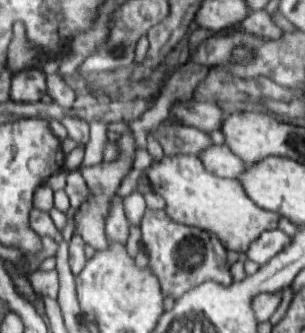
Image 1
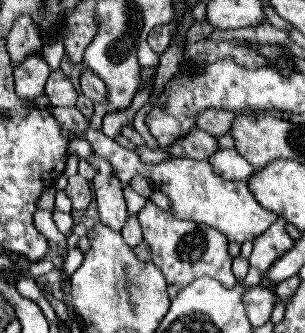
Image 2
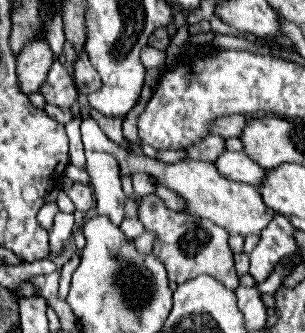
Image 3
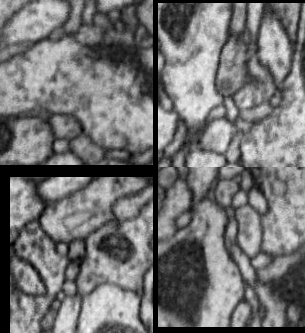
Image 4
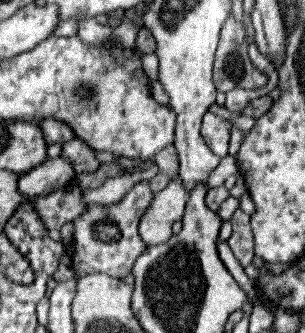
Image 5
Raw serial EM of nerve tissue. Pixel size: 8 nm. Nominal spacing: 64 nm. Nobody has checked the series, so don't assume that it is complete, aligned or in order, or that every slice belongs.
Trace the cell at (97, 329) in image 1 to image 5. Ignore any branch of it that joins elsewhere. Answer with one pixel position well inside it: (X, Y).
(181, 297)

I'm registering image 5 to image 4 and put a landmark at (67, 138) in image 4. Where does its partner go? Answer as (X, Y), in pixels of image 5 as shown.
(67, 140)

